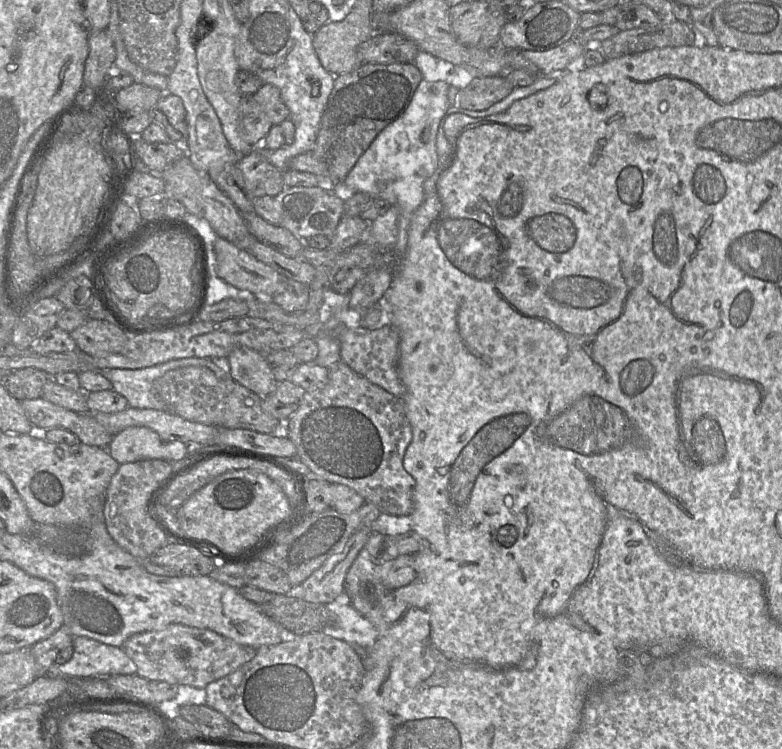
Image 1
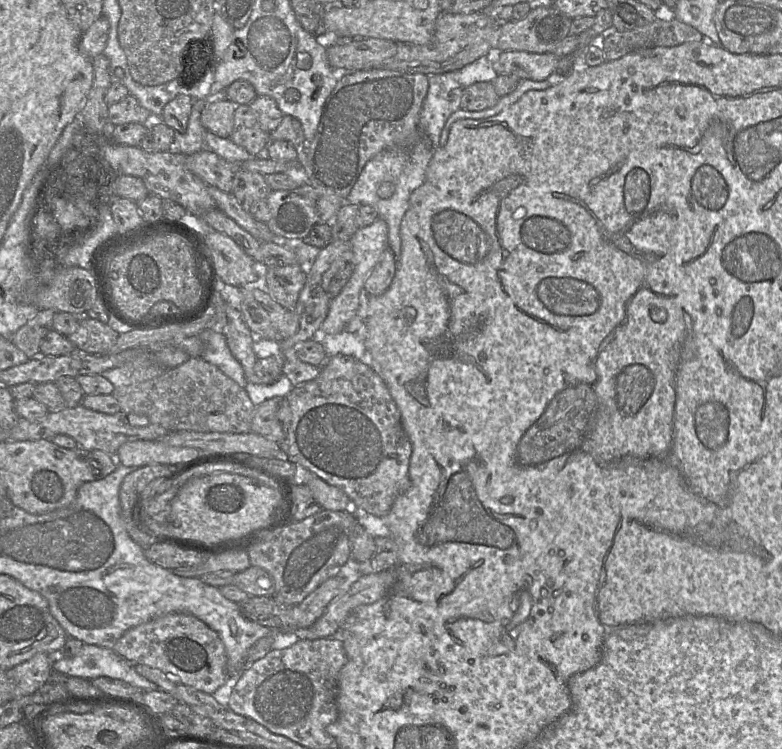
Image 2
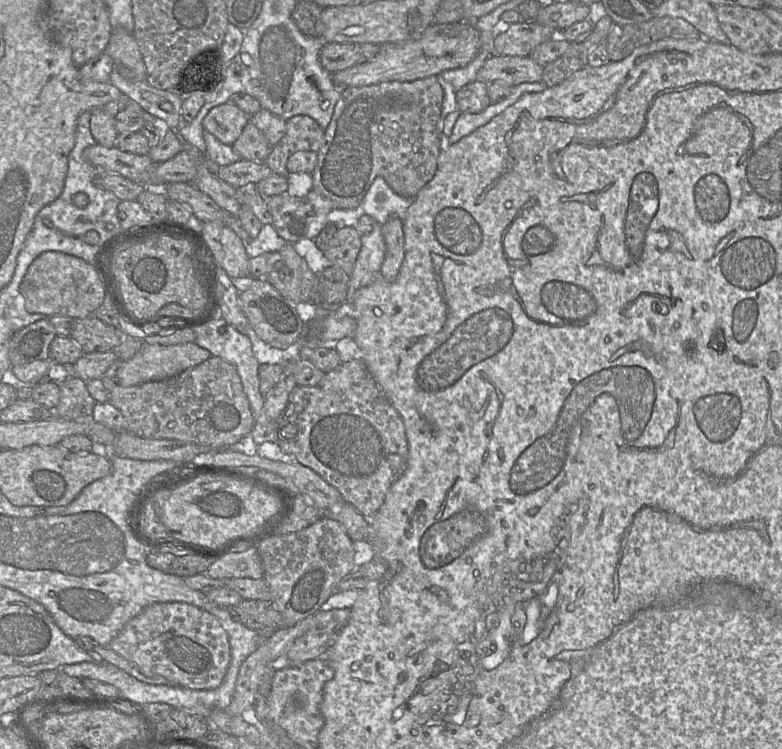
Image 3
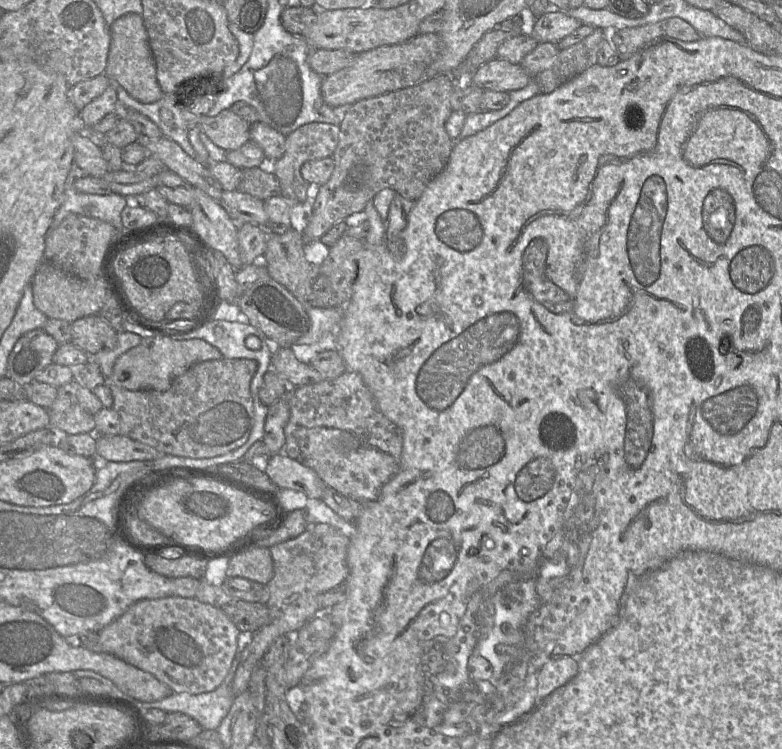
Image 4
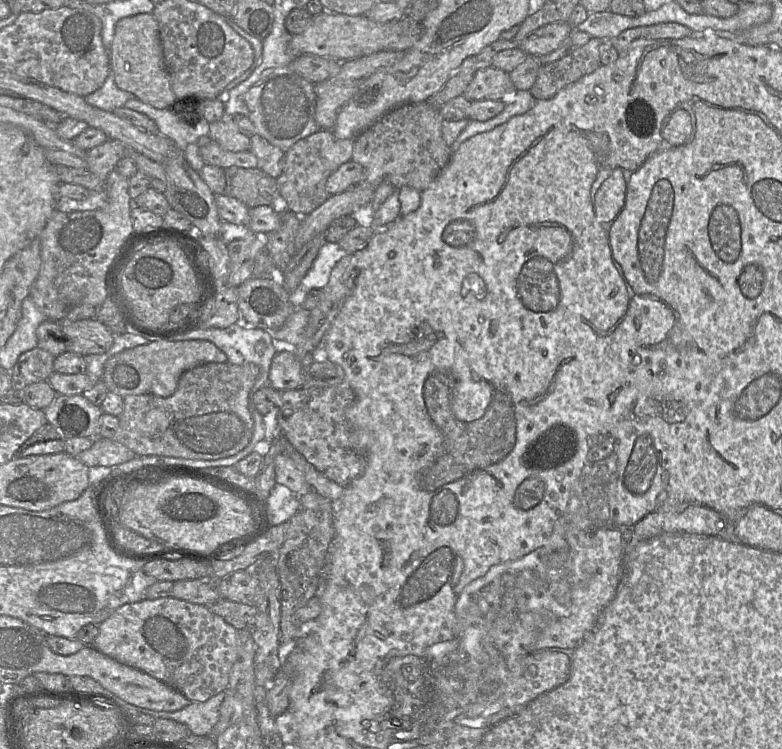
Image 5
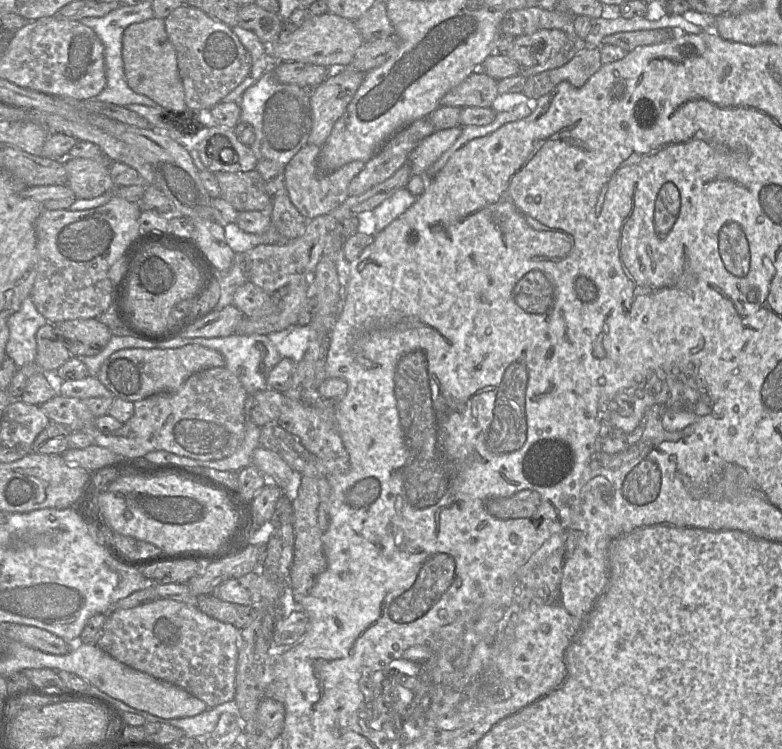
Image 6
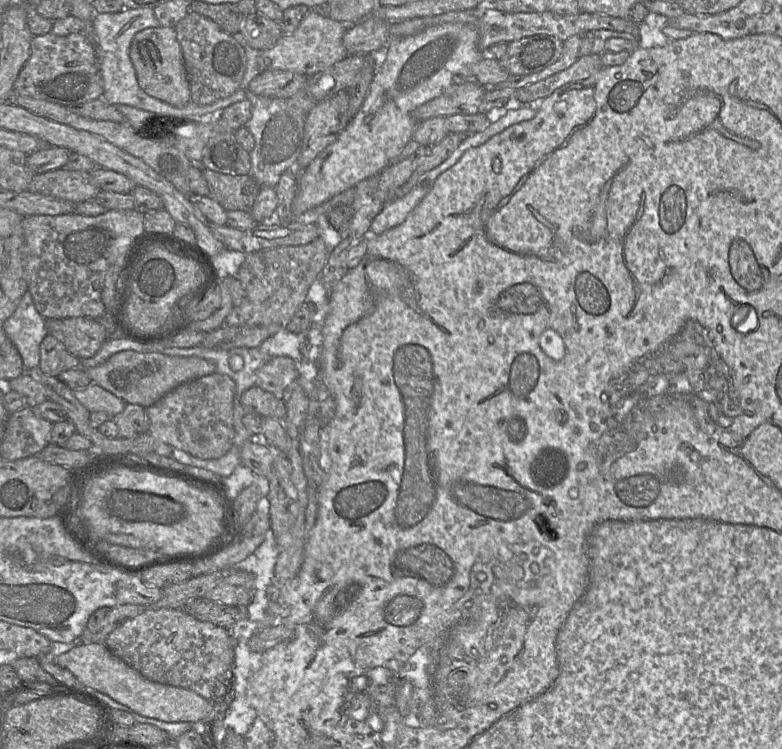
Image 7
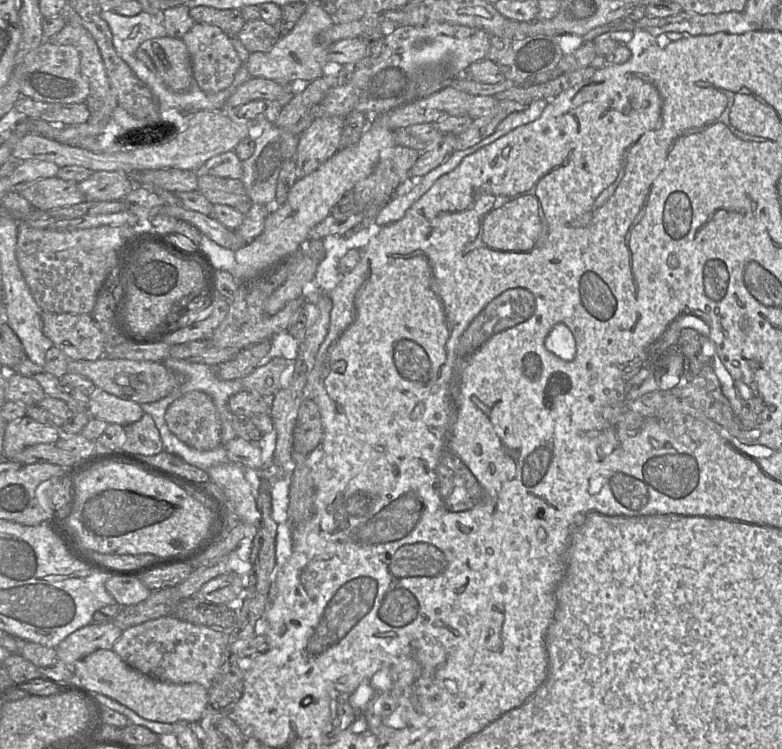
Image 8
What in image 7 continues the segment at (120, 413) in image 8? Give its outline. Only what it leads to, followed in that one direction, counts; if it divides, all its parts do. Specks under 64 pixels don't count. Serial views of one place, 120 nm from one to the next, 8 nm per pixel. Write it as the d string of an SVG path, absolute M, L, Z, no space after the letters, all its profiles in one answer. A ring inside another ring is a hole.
M91 383L83 389L75 389L73 394L90 412L101 411L116 416L126 407L126 403L122 399L95 383Z

